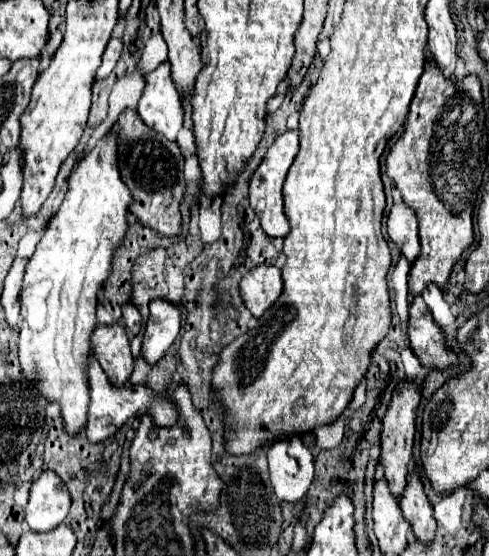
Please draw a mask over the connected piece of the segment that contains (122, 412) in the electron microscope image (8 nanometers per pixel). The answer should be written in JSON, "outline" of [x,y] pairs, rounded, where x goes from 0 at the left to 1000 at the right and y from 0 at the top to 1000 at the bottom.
{"outline":[[[180,637],[176,680],[180,680],[180,698],[184,698],[184,730],[180,730],[180,755],[176,755],[176,784],[180,784],[184,795],[204,795],[204,791],[229,784],[274,745],[311,745],[315,759],[327,763],[327,766],[352,766],[364,755],[364,741],[360,741],[356,727],[344,716],[319,712],[299,694],[274,694],[266,687],[258,687],[254,694],[225,691],[221,676],[213,673],[213,665],[204,662],[200,647],[188,637]]]}

